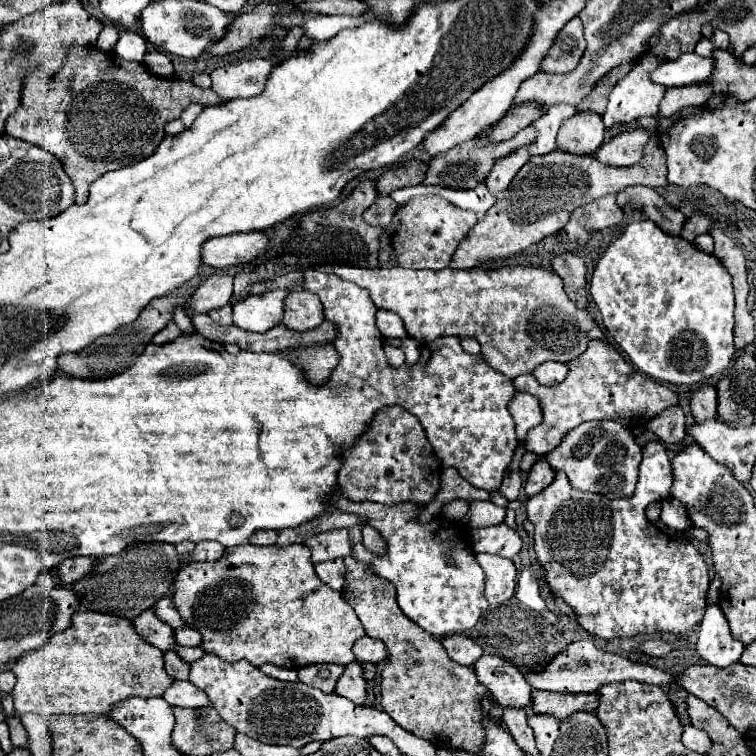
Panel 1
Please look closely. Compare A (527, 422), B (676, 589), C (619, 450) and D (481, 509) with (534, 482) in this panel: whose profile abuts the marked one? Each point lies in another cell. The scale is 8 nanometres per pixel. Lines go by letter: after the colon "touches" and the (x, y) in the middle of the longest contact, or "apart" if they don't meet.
A: apart
B: touches (546, 488)
C: touches (548, 464)
D: apart

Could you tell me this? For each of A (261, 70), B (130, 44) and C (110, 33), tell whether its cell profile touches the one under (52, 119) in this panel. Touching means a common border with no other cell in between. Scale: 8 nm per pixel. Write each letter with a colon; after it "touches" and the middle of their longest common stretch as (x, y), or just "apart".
A: touches (216, 94)
B: touches (125, 59)
C: touches (102, 50)

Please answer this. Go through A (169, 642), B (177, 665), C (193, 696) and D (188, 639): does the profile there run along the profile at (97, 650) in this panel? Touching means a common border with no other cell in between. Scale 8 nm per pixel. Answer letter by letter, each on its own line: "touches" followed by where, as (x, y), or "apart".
A: touches (144, 638)
B: touches (165, 669)
C: touches (167, 688)
D: apart

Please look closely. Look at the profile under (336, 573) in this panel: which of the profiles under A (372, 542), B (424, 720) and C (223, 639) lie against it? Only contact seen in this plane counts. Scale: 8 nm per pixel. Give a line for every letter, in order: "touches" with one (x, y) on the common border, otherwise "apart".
A: apart
B: touches (345, 573)
C: touches (324, 582)

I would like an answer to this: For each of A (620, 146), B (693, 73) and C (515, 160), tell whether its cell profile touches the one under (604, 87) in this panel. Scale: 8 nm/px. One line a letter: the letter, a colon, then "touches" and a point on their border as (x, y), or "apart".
A: apart
B: apart
C: apart

